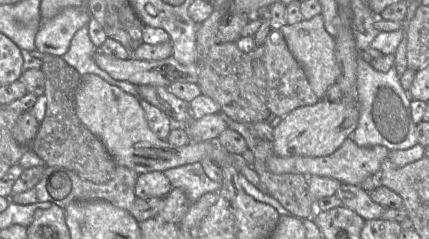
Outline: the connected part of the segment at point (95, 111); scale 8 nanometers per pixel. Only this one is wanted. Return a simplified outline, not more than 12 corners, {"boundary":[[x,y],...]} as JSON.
{"boundary":[[82,75],[80,121],[138,174],[201,160],[234,166],[217,140],[175,146],[139,97]]}

